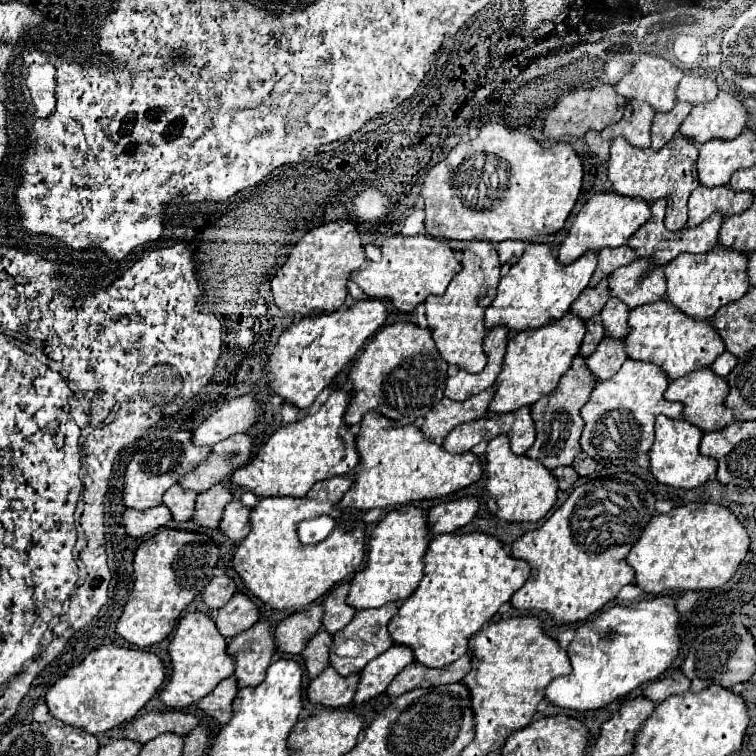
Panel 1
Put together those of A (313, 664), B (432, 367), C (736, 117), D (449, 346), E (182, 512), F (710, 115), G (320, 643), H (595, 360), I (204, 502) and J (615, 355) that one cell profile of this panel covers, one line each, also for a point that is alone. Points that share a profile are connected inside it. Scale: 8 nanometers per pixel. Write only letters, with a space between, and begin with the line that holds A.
A G
B
C F
D
E
H J
I

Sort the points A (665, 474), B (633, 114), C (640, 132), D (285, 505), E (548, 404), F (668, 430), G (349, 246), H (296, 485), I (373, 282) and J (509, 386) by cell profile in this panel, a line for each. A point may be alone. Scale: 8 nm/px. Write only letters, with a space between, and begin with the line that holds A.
A F
B C
D
E
G
H
I
J

